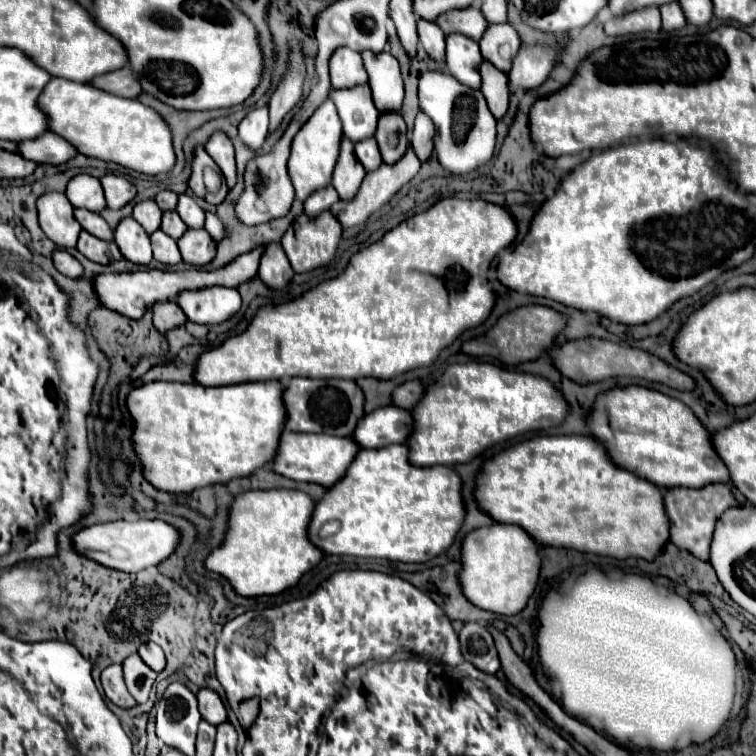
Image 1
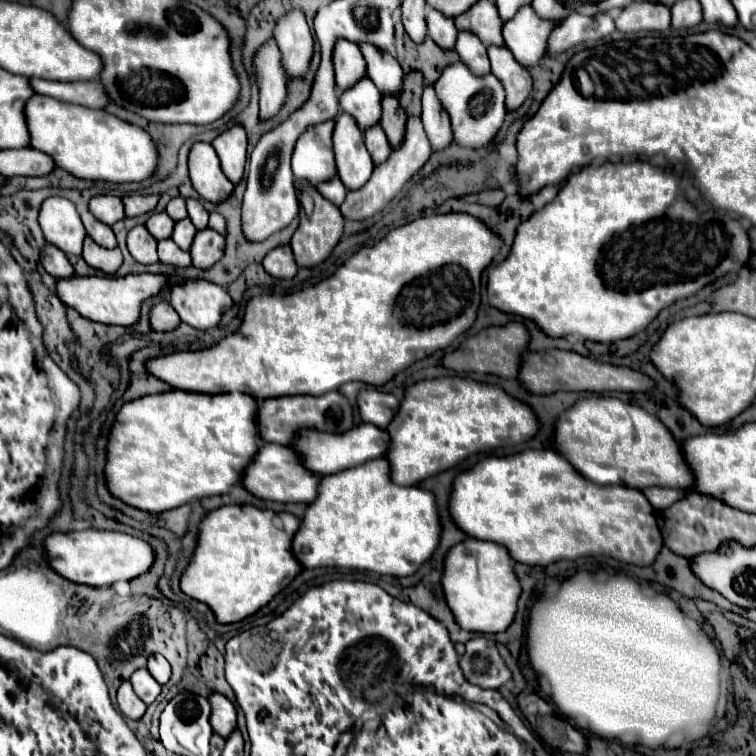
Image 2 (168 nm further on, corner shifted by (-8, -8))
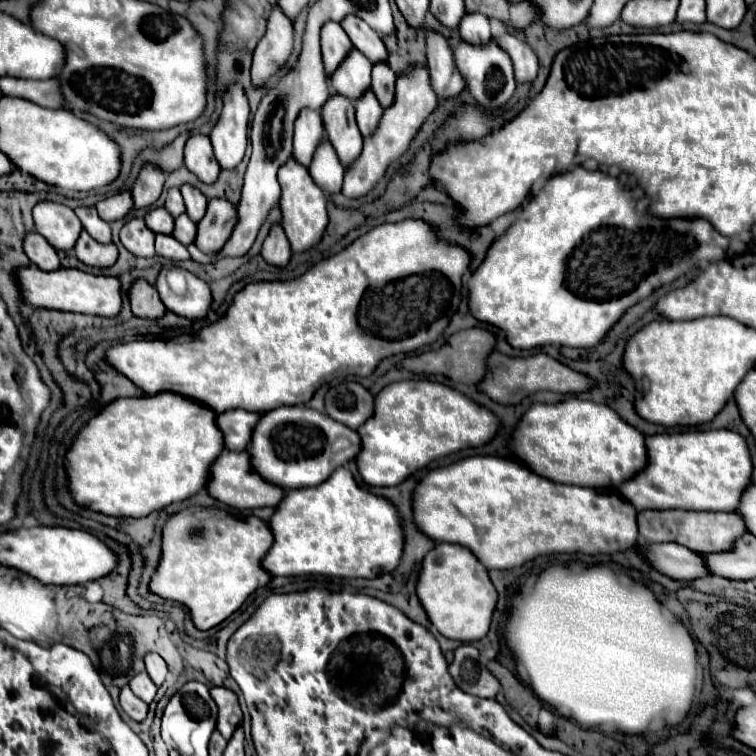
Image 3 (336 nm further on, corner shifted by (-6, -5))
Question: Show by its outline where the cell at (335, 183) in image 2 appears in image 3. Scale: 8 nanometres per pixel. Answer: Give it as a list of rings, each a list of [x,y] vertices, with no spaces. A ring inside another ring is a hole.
[[[327,140],[323,144],[319,144],[319,148],[315,152],[315,160],[309,166],[309,174],[313,176],[315,184],[319,188],[323,188],[327,194],[341,192],[345,168],[341,166],[339,158],[335,156],[335,150],[331,148],[331,144]]]

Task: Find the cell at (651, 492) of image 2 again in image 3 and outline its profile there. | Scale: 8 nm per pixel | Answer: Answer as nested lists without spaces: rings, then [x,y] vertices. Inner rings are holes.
[[[703,430],[647,436],[651,448],[651,468],[619,488],[637,510],[645,508],[695,508],[735,512],[743,492],[753,484],[753,460],[745,438],[733,430]],[[661,504],[661,506],[645,506]]]

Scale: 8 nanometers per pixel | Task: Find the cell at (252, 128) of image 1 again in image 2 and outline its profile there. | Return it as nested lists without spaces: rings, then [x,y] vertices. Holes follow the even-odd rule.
[[[275,37],[253,55],[253,77],[259,87],[259,115],[261,119],[269,119],[283,107],[287,95],[285,67],[281,67],[281,51]]]

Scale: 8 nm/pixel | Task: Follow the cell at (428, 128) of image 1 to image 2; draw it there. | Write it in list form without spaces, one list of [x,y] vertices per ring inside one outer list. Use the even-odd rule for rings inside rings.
[[[429,85],[423,91],[423,113],[421,113],[427,137],[431,141],[431,147],[435,151],[447,147],[453,141],[453,131],[451,131],[451,123],[449,123],[449,115],[443,109],[441,101],[435,95],[433,85]]]

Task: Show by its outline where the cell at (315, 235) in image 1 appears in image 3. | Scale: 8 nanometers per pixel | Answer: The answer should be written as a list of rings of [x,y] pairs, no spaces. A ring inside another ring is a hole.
[[[289,160],[281,170],[279,170],[279,184],[281,184],[281,212],[283,212],[283,230],[287,234],[287,240],[291,244],[293,252],[305,252],[313,248],[315,244],[321,242],[329,216],[327,216],[327,198],[323,190],[311,180],[309,170],[303,168],[301,164],[295,164],[295,160]]]

